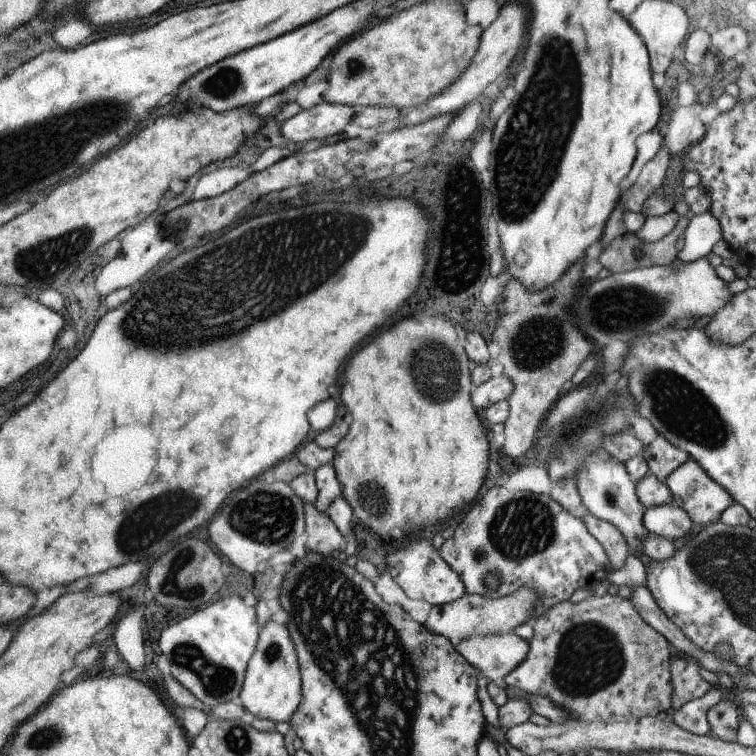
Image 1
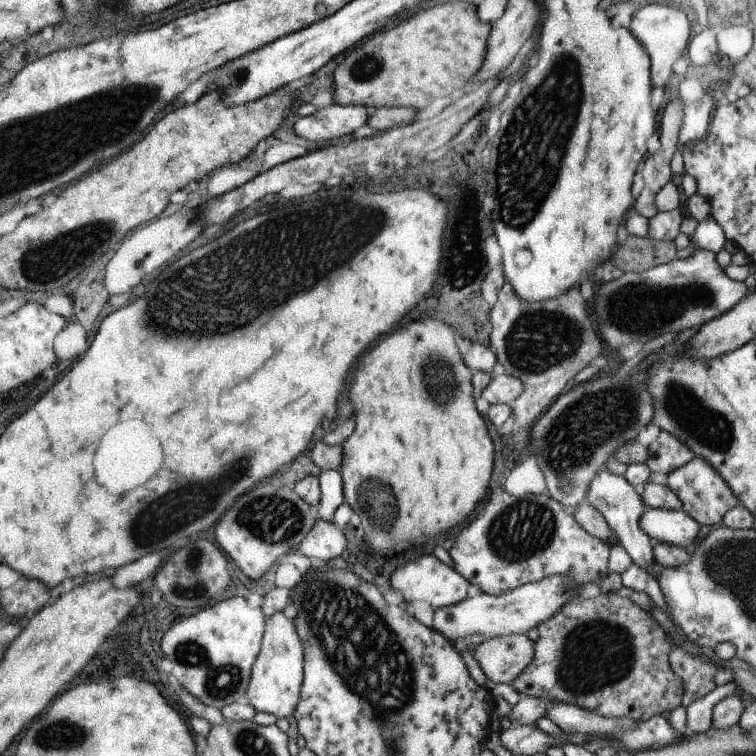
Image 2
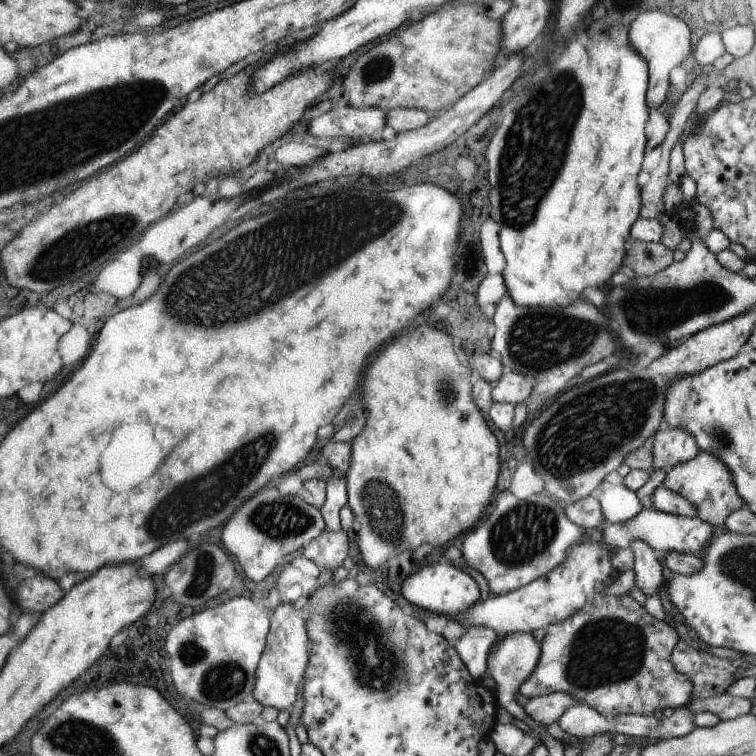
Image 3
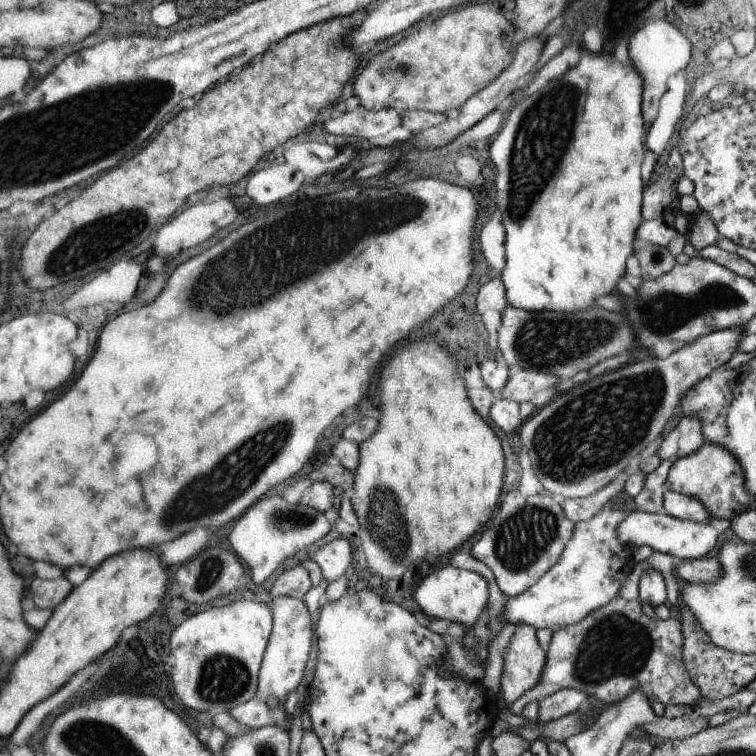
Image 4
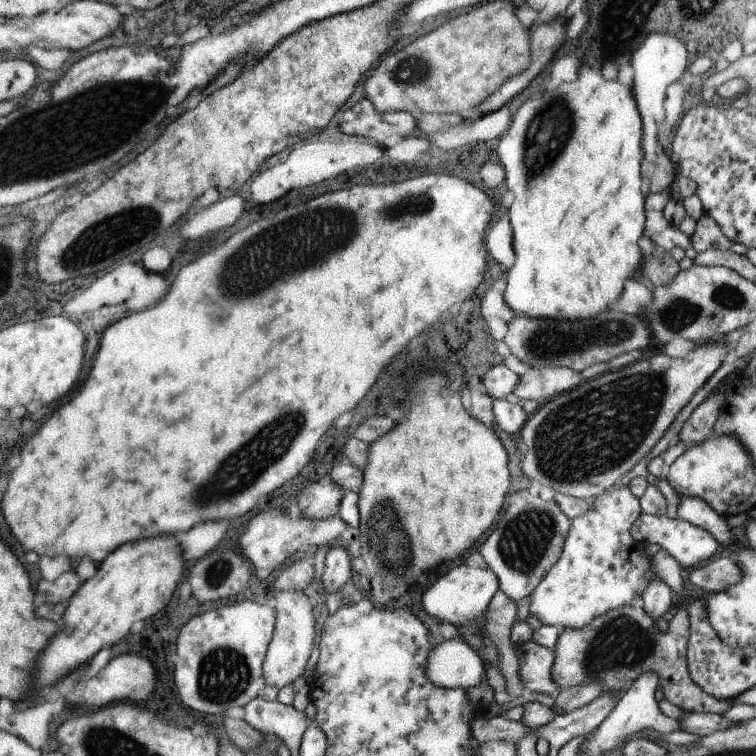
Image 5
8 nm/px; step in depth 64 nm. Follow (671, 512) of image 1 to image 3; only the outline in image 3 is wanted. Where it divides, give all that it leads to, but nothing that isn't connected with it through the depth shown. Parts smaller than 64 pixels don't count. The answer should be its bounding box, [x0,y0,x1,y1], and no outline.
[603,508,717,554]

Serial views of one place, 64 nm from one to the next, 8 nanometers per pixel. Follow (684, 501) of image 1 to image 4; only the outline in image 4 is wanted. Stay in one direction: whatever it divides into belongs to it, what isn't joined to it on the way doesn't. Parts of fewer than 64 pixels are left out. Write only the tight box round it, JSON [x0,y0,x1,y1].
[665,444,751,520]

